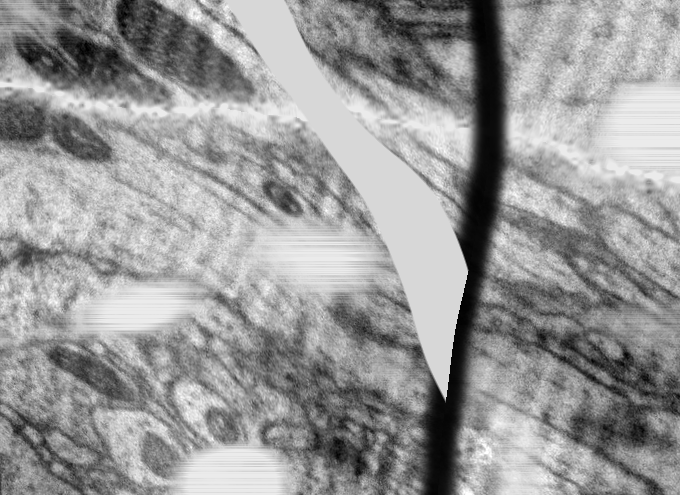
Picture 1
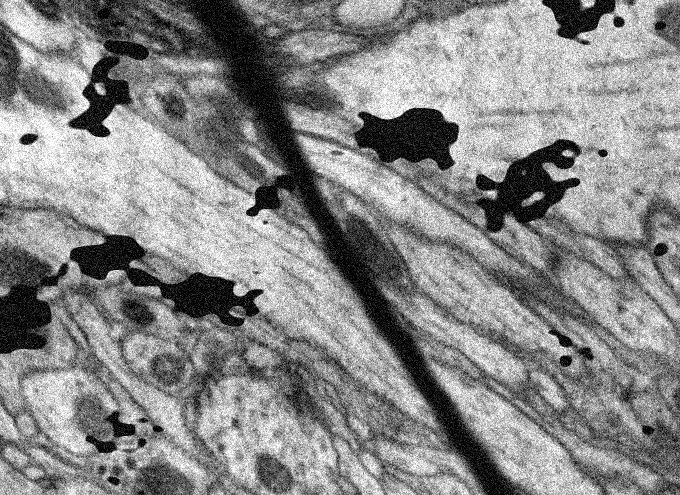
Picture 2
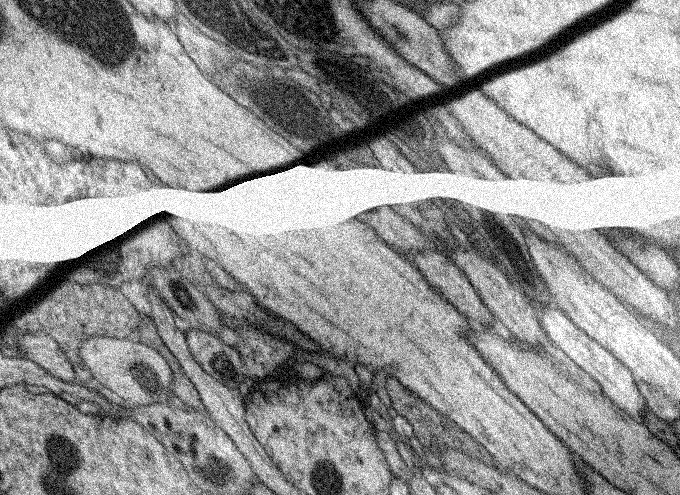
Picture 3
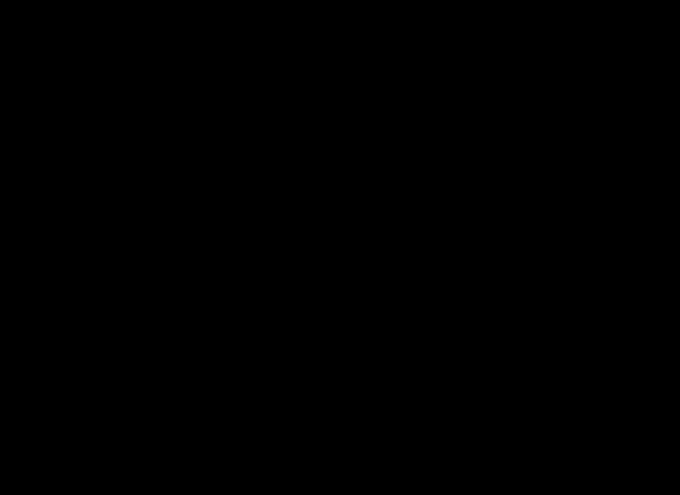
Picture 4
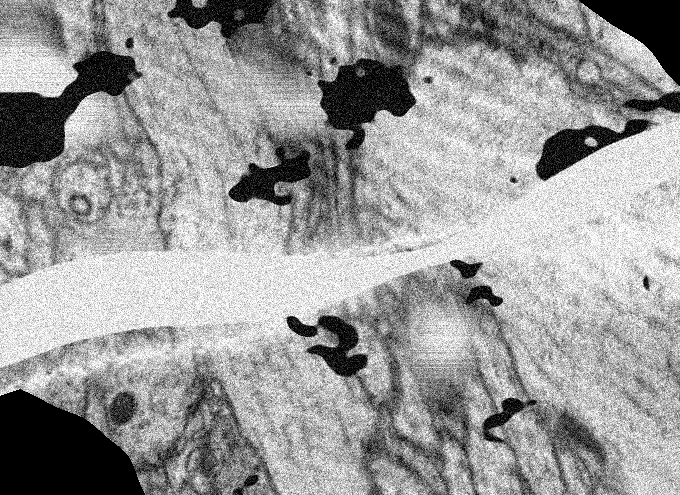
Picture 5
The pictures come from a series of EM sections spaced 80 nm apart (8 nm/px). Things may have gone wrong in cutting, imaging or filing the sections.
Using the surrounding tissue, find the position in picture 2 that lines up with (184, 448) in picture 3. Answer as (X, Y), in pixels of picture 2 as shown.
(124, 477)

